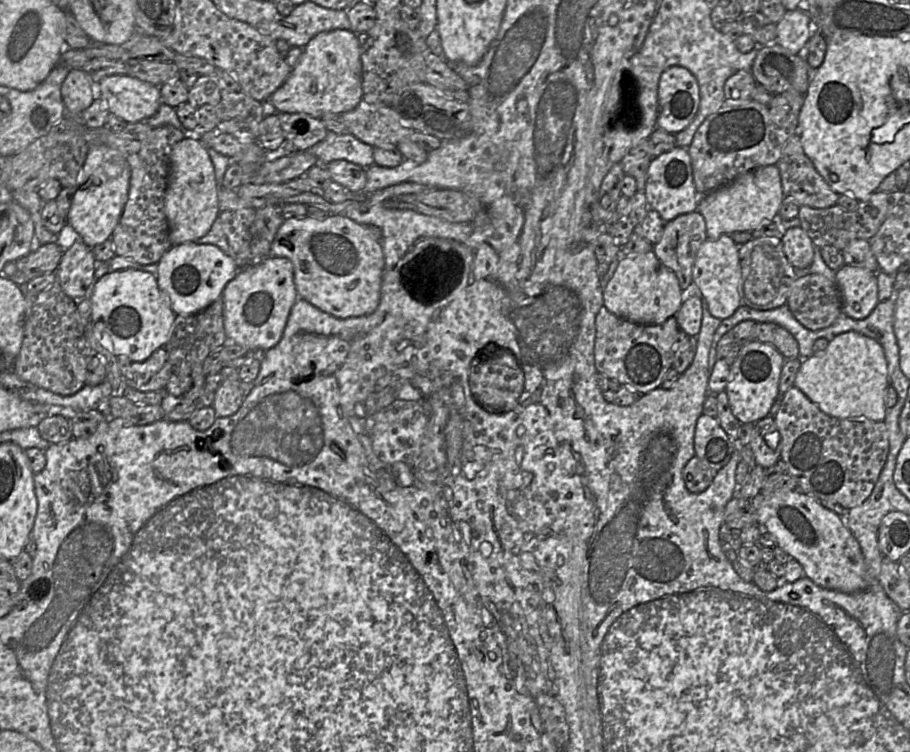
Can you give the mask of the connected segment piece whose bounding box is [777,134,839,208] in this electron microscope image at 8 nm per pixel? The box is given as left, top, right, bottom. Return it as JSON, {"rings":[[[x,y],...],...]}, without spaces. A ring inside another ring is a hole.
{"rings":[[[798,134],[788,138],[777,162],[777,167],[780,171],[784,195],[791,197],[799,206],[828,208],[837,204],[839,195],[829,187],[812,161],[807,157]]]}

